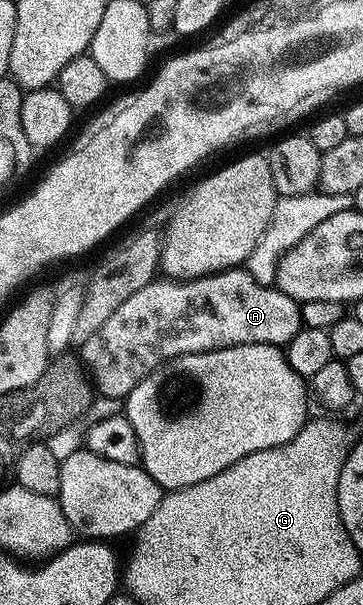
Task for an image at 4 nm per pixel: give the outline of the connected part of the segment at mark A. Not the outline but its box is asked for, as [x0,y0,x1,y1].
[79,267,304,400]

